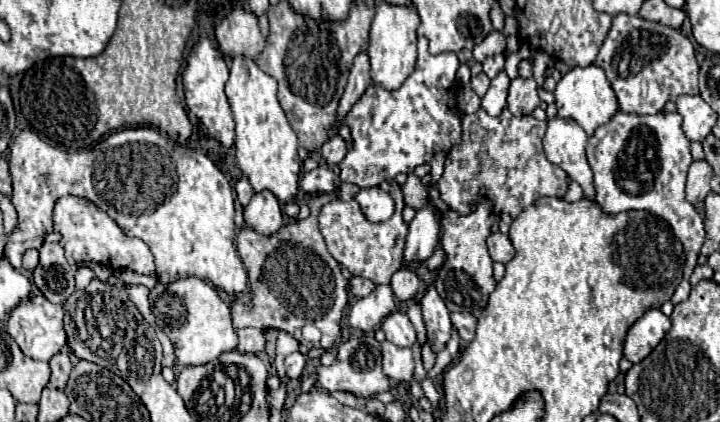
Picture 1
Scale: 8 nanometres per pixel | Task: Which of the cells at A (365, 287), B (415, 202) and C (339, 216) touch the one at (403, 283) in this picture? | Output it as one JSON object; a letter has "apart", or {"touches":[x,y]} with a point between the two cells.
{"A":"apart","B":"apart","C":{"touches":[392,275]}}

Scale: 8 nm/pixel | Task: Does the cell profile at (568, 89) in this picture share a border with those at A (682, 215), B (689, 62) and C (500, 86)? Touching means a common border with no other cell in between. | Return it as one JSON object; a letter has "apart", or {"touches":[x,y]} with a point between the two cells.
{"A":{"touches":[604,123]},"B":{"touches":[609,82]},"C":"apart"}

